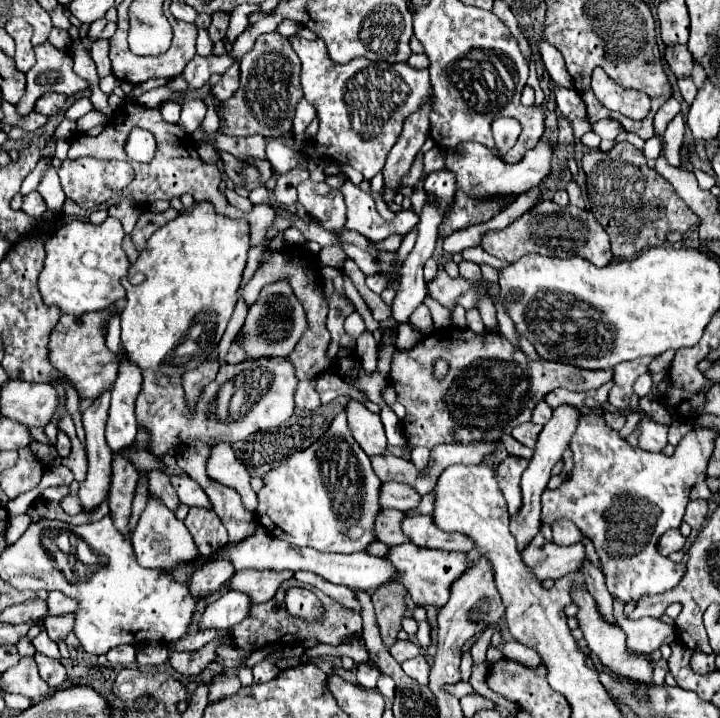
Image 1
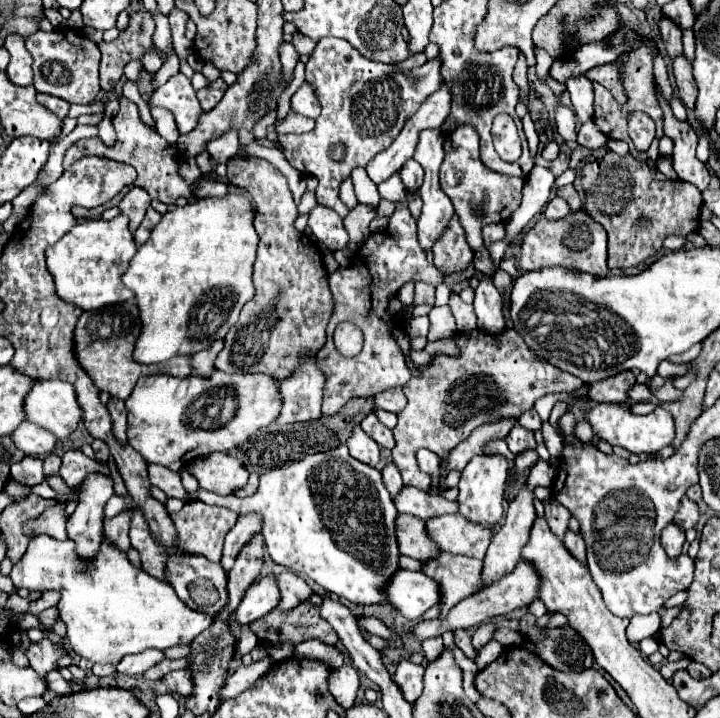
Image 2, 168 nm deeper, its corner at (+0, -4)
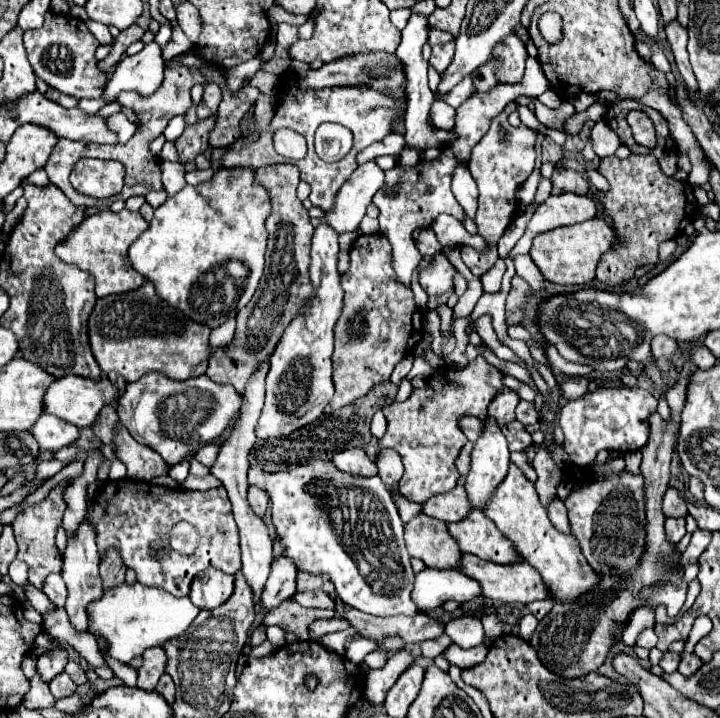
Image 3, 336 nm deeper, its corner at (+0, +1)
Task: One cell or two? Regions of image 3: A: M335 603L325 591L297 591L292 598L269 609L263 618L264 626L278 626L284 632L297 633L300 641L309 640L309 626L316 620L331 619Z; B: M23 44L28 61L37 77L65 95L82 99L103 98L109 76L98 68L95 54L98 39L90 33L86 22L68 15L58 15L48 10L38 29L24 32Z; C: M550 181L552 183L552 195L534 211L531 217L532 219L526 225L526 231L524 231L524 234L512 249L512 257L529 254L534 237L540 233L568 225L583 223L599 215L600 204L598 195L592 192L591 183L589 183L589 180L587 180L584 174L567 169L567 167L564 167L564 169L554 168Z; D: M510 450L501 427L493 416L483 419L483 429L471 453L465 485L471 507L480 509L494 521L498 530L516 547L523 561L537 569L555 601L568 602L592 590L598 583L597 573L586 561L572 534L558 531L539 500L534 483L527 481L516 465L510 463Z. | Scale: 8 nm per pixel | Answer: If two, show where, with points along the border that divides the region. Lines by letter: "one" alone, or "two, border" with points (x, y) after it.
A: two, border (291, 598), (306, 607), (333, 609)
B: one
C: two, border (592, 192), (578, 194), (566, 191), (552, 195)
D: two, border (511, 464), (507, 468), (504, 478), (495, 487), (482, 509)

